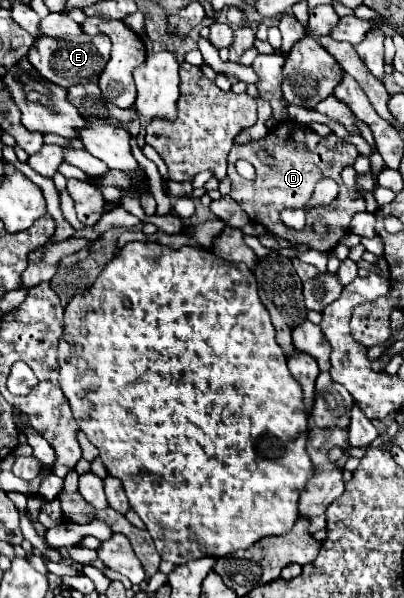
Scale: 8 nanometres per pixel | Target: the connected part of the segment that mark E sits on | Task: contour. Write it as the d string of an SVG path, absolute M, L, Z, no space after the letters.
M81 33L77 37L39 37L35 39L33 47L27 53L27 61L37 69L41 77L45 77L51 83L57 83L61 87L69 87L71 81L79 79L89 79L97 81L105 63L109 61L109 51L111 51L111 41L105 35L87 35Z

